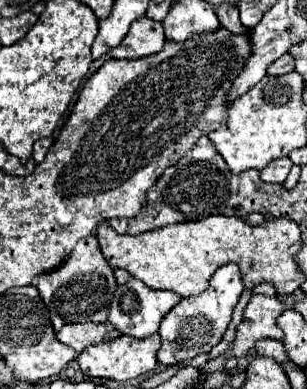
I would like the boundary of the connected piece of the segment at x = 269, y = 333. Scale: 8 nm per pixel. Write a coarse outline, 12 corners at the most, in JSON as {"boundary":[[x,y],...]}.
{"boundary":[[255,295],[243,311],[229,349],[203,365],[225,371],[245,357],[259,339],[283,339],[277,295]]}

